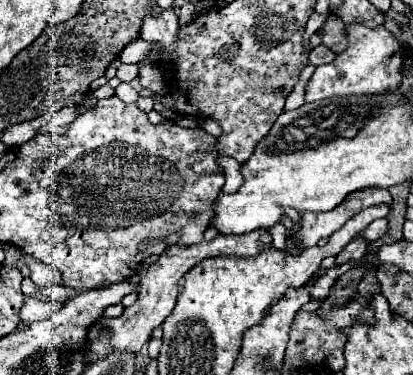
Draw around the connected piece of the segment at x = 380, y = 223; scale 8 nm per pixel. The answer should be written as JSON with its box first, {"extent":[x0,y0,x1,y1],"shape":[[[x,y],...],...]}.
{"extent":[357,219,387,241],"shape":[[[377,219],[377,221],[369,223],[369,225],[367,225],[367,231],[359,233],[357,237],[361,237],[361,239],[367,239],[367,241],[375,241],[375,239],[383,237],[385,233],[387,233],[387,219]]]}

